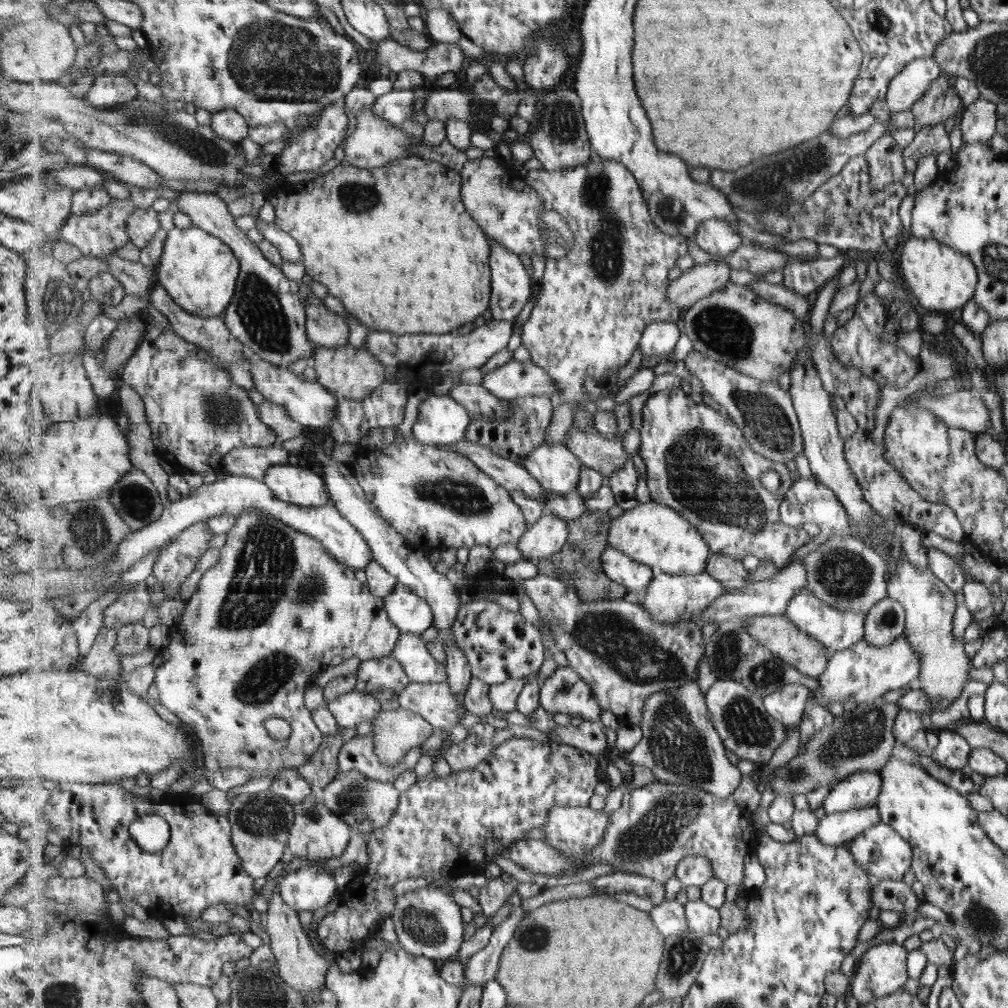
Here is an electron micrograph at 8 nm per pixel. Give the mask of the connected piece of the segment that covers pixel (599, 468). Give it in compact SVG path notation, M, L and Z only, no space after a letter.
M571 427L562 444L567 445L580 458L583 466L606 477L621 470L631 460L631 455L623 448L621 438L604 438L594 429L581 431Z

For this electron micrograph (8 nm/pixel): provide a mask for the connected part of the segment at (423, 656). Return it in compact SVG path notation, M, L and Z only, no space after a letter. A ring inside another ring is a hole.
M402 634L393 656L401 662L411 683L443 683L448 680L446 664L430 653L421 635Z

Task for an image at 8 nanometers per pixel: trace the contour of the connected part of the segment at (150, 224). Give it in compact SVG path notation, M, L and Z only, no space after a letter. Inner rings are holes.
M135 208L133 214L127 218L129 241L140 250L155 238L159 230L161 230L161 222L157 218L157 212L152 208ZM135 230L139 230L139 234Z

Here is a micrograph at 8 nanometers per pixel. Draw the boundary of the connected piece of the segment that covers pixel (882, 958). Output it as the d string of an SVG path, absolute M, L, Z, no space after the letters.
M887 936L879 937L871 944L865 946L857 970L850 978L850 995L854 996L860 1004L867 1004L876 998L886 997L897 993L907 980L905 972L905 949L899 944L893 944Z

